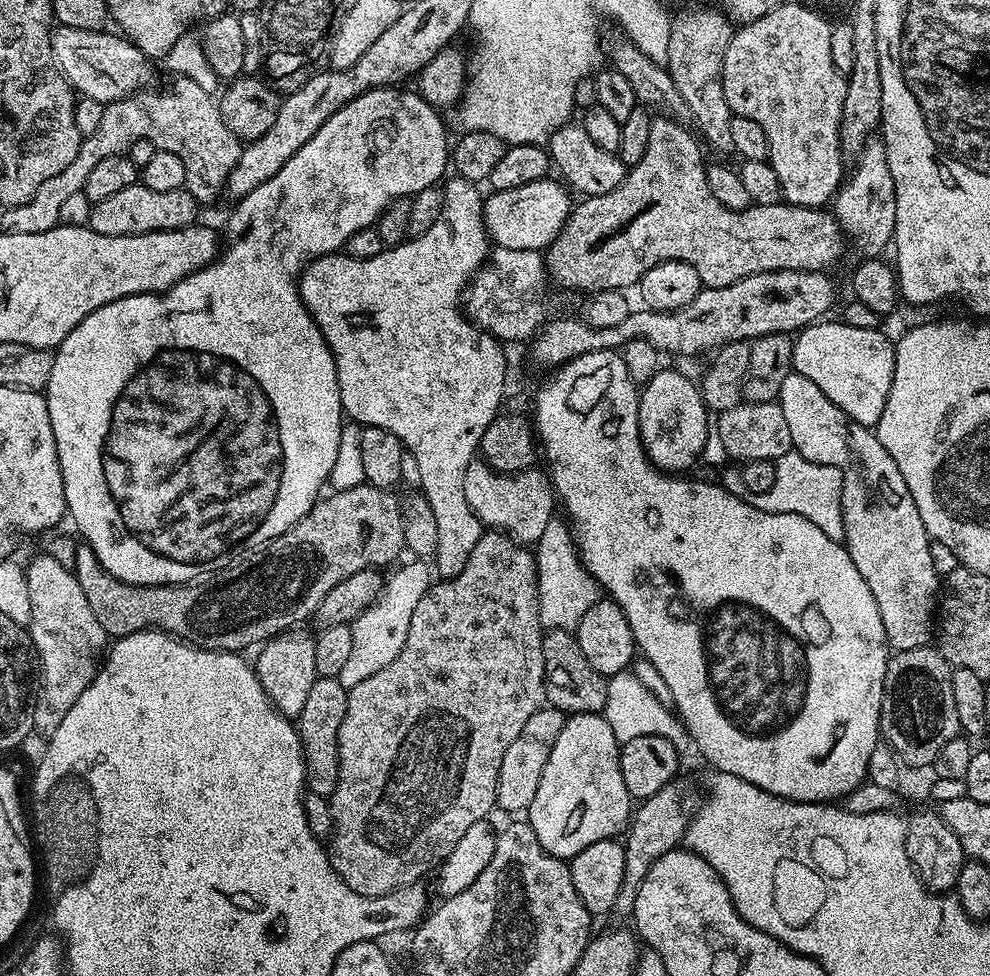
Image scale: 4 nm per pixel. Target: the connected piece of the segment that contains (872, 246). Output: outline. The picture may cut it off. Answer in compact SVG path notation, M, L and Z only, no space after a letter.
M873 138L866 141L864 149L855 157L856 165L851 165L846 179L841 183L834 197L834 215L845 237L852 240L864 251L868 258L881 255L884 247L893 243L896 235L898 202L894 190L894 178L890 174L890 162L886 162L883 139Z

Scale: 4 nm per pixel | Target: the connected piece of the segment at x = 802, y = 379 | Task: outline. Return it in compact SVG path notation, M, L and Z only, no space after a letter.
M792 371L782 381L782 390L778 401L782 415L786 417L786 426L790 430L792 447L802 454L804 460L812 464L825 464L827 468L836 468L844 481L840 491L840 513L844 523L843 545L847 548L858 574L866 578L874 602L878 602L878 614L882 614L882 630L888 639L888 647L893 653L902 650L923 648L934 636L934 613L938 608L938 576L936 580L936 560L932 557L933 541L926 526L922 526L922 517L918 515L918 506L914 506L914 494L898 470L898 462L890 458L890 450L878 442L875 431L867 424L854 422L810 378Z

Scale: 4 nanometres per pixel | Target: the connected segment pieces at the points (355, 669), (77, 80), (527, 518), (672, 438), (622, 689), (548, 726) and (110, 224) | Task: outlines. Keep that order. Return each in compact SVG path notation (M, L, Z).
M424 562L411 563L401 563L395 569L397 572L385 579L380 597L357 620L352 621L354 643L351 645L350 659L338 678L342 687L350 689L358 686L362 678L378 674L382 666L390 666L390 662L398 658L398 650L402 650L402 642L406 642L406 630L410 630L410 614L414 614L418 602L422 602L422 594L426 594L430 587L429 565Z
M57 27L52 34L53 64L81 97L94 98L105 106L141 91L152 76L153 64L132 40L108 31Z
M482 458L474 459L466 466L466 502L485 529L503 532L525 546L539 544L542 534L546 534L546 526L554 519L554 489L551 479L543 471L536 471L497 474Z
M668 366L661 367L650 382L639 389L640 405L638 406L638 422L640 423L640 437L644 443L644 450L648 459L657 468L668 474L684 474L688 467L699 458L708 444L710 436L710 413L704 400L700 397L700 390L695 379L691 380L684 372L675 372Z
M633 671L619 672L609 677L607 681L606 706L602 715L610 722L616 741L625 744L631 739L656 736L670 741L681 756L693 753L694 745L688 728L663 701L660 701L646 686L642 685L642 682L638 681Z
M551 706L539 710L526 721L518 738L502 754L502 766L498 772L496 787L496 808L504 812L527 813L530 802L534 802L534 794L538 790L538 782L542 782L542 770L546 770L546 758L550 758L550 750L554 750L554 742L558 742L558 734L562 734L565 713Z
M134 183L126 190L118 190L111 198L92 205L87 227L107 236L137 236L147 232L165 232L186 228L197 223L198 201L184 188L178 190L150 190L150 186Z

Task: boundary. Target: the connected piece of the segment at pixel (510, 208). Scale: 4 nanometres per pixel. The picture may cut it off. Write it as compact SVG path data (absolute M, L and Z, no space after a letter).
M552 179L530 182L514 190L493 191L492 196L484 196L484 225L489 241L495 247L540 252L554 242L572 213L574 200L568 197L569 189L559 179Z

